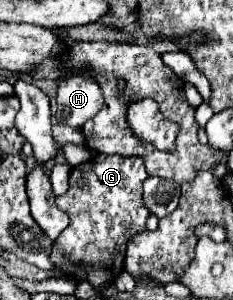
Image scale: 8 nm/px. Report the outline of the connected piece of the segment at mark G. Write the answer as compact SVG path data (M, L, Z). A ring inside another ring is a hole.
M98 154L94 158L94 162L90 160L90 162L84 162L80 166L72 168L70 190L66 192L66 196L56 198L58 208L70 216L68 228L54 242L54 262L58 262L60 274L74 274L82 280L88 280L90 274L96 272L98 266L102 266L102 268L112 270L114 280L120 276L120 272L124 270L122 262L124 262L124 254L126 254L126 242L134 234L138 234L146 228L146 218L150 216L150 212L142 200L142 182L146 178L148 178L148 174L144 168L144 160L138 156Z

